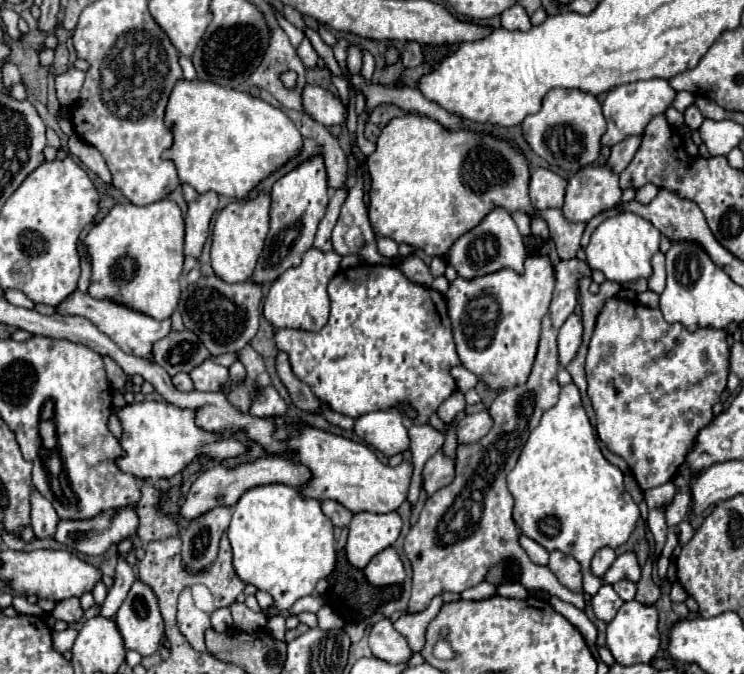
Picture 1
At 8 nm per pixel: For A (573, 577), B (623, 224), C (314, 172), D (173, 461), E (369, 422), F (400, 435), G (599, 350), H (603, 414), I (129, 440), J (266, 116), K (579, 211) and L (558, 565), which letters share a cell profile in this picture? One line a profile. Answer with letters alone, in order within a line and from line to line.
A L
B
C
D I
E F
G H
J
K

